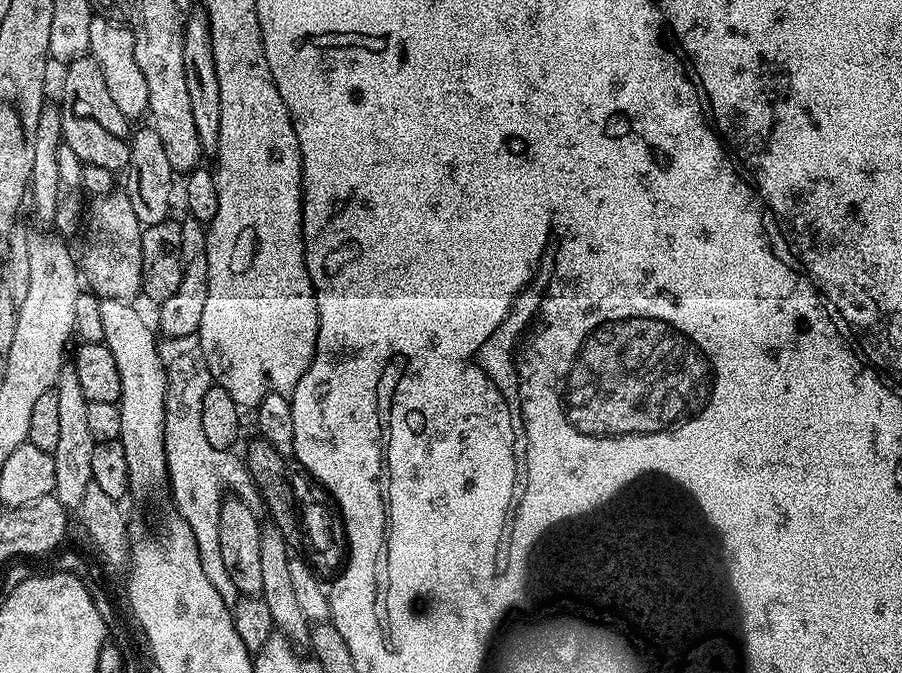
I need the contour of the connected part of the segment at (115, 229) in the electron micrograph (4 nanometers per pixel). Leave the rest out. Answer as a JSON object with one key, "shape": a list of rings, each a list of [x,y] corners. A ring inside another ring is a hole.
{"shape":[[[113,190],[91,201],[82,224],[84,245],[81,246],[78,264],[87,287],[106,300],[135,301],[141,295],[142,282],[142,226],[134,218],[127,191]]]}

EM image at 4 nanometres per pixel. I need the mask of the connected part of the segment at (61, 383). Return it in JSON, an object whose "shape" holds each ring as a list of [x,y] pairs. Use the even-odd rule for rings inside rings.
{"shape":[[[66,366],[58,374],[55,392],[58,394],[58,410],[60,411],[60,433],[58,446],[51,452],[54,458],[55,498],[66,510],[79,509],[82,498],[86,494],[86,486],[93,484],[90,474],[90,454],[94,454],[96,439],[90,434],[90,425],[86,410],[88,400],[82,394],[82,385],[78,382],[75,367]]]}

